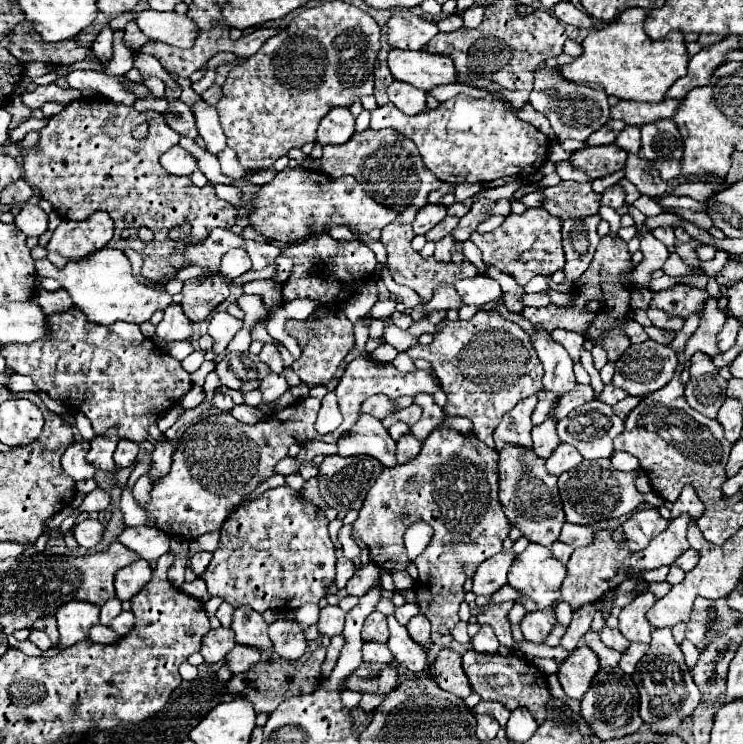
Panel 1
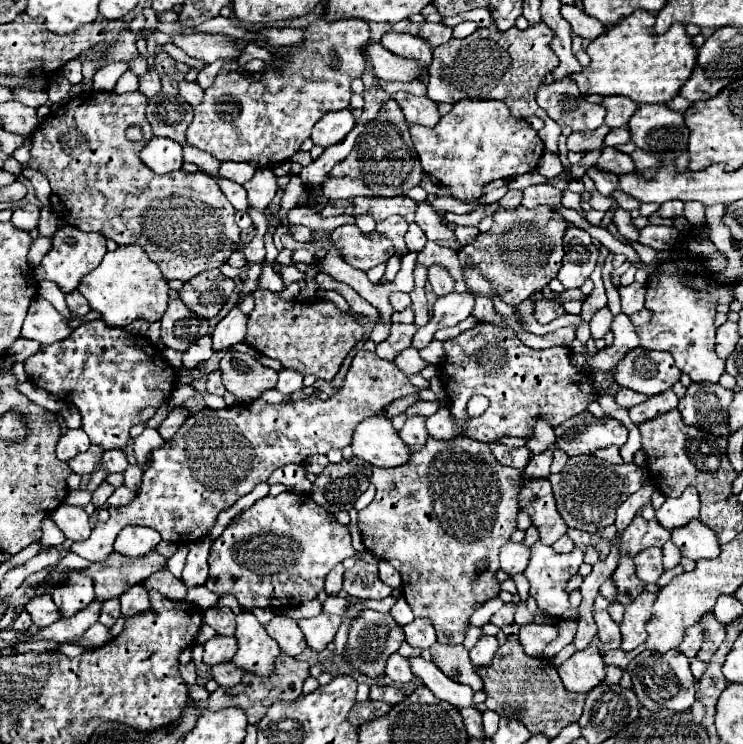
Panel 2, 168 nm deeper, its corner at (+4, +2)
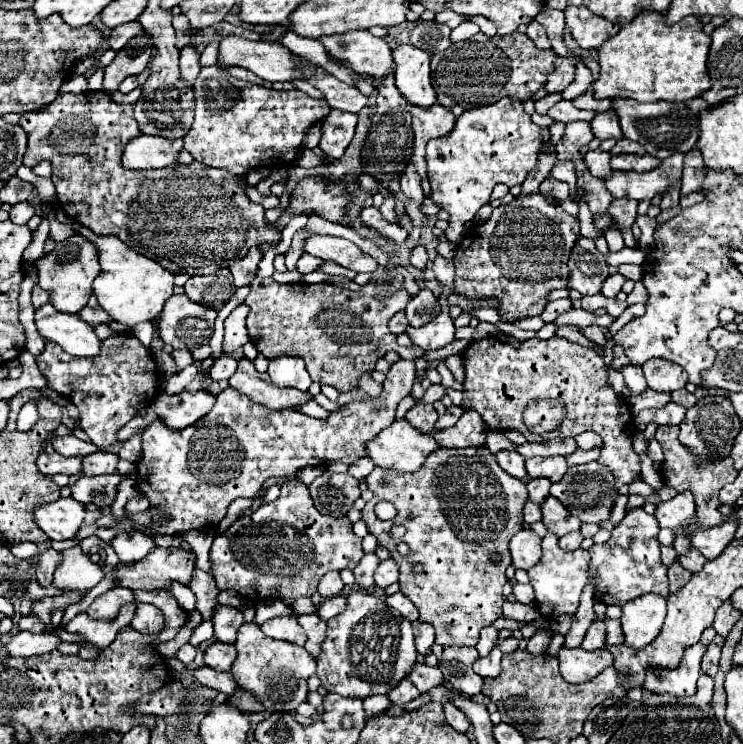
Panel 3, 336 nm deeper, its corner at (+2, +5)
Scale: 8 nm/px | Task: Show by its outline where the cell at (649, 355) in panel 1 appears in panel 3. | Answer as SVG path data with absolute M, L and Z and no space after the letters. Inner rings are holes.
M654 358L642 366L648 380L648 388L656 392L674 392L686 386L688 378L680 366L674 366L662 358Z

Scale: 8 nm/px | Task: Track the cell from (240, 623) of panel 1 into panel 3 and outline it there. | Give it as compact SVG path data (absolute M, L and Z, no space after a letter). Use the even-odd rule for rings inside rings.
M244 622L238 630L236 650L238 650L238 658L230 672L238 688L254 694L254 698L258 698L264 710L294 712L298 704L306 702L308 678L316 672L316 660L310 654L306 654L304 648L298 648L282 640L272 640L266 634L262 634L258 624Z

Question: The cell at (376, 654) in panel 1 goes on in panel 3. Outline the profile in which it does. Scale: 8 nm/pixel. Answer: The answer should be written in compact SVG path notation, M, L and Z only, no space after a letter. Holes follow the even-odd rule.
M416 664L412 674L408 676L408 680L412 680L412 684L422 692L430 692L432 688L436 686L442 686L446 682L446 678L442 676L442 672L438 668L432 668L432 666L426 666L426 664Z

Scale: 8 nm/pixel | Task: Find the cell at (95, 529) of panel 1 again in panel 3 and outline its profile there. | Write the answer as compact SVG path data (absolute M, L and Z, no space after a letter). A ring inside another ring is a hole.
M58 498L56 502L38 506L34 522L50 540L70 540L84 522L84 506L74 502L74 498Z

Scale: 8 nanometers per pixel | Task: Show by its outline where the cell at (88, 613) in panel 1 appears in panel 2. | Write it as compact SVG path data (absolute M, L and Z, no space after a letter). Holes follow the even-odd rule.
M72 573L68 577L68 581L62 583L62 587L52 591L52 599L54 599L56 607L60 609L60 615L64 619L68 619L76 611L88 607L94 601L92 579L82 573Z

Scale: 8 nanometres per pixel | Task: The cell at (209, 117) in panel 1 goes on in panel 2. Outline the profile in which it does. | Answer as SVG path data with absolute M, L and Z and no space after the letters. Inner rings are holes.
M180 81L178 89L180 89L180 97L184 97L192 107L194 107L194 105L200 105L200 101L202 101L202 97L204 97L204 91L200 89L198 83Z

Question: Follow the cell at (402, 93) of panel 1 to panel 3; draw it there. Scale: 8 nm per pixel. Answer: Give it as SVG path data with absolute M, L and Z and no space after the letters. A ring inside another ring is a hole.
M434 104L430 108L410 106L412 112L412 130L414 130L414 148L412 148L412 162L418 168L420 176L427 178L426 142L430 138L446 138L454 128L456 116L450 108Z

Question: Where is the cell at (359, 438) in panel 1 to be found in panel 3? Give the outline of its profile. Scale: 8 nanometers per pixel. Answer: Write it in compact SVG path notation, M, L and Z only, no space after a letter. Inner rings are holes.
M394 420L372 442L368 442L366 452L380 468L416 472L438 448L440 444L430 434L414 430L406 420Z

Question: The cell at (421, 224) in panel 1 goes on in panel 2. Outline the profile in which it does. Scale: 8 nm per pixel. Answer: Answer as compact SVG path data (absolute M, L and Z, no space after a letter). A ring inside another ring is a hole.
M410 223L406 231L406 245L410 251L422 251L422 247L426 245L426 235L416 223Z

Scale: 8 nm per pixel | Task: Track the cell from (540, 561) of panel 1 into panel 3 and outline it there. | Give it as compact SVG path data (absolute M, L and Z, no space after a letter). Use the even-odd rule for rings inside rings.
M546 534L542 540L542 560L528 570L530 584L534 588L534 602L542 616L546 618L558 618L562 614L576 614L580 604L580 594L588 582L588 562L590 554L582 548L574 552L566 552L558 546L558 536Z

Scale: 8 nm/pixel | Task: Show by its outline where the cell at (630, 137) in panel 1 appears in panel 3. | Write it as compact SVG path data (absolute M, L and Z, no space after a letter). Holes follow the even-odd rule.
M606 110L606 112L598 112L594 116L594 120L590 122L590 128L594 132L596 138L600 140L608 140L608 138L622 138L622 130L618 124L618 116L614 114L614 110Z

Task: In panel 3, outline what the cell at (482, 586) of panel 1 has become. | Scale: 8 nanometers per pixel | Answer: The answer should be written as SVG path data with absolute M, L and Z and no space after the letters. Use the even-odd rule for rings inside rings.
M520 530L512 540L510 540L510 554L512 554L512 564L516 568L528 570L534 564L538 564L542 556L540 548L542 538L536 536L532 530Z

